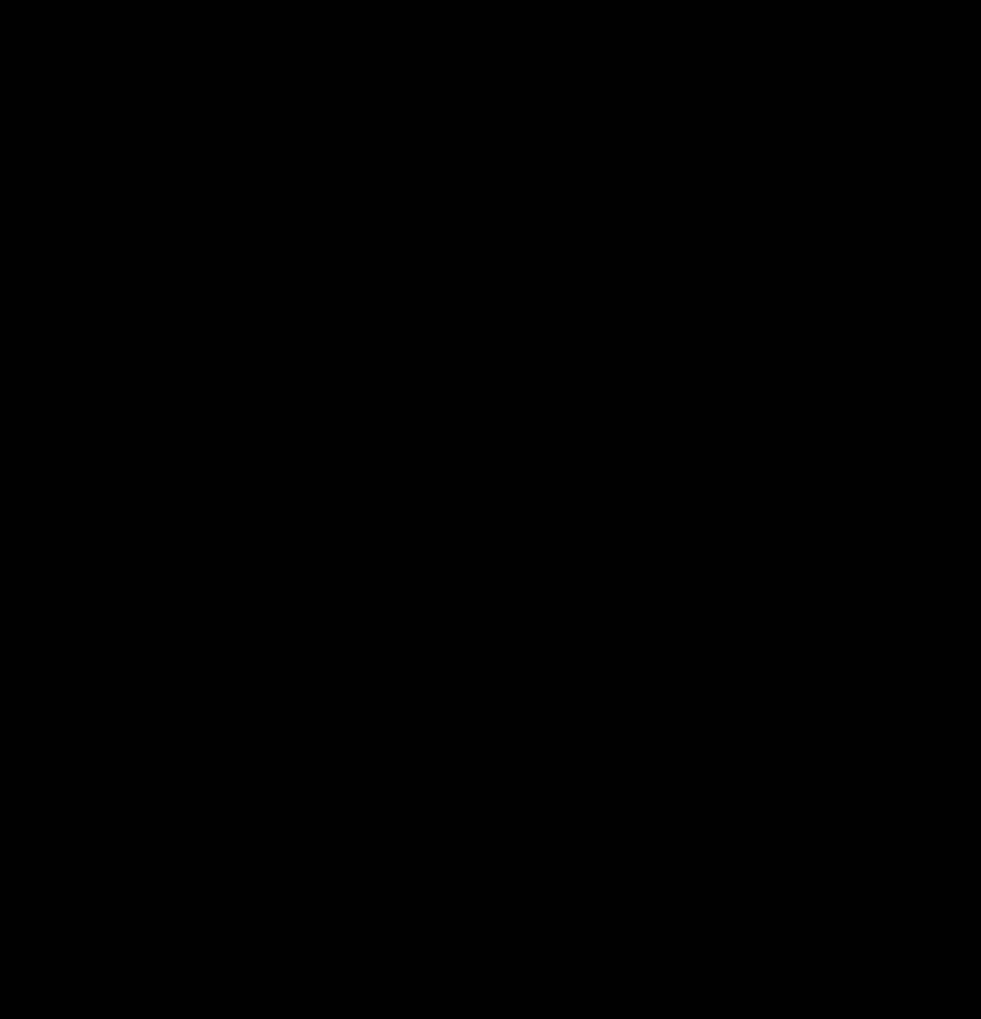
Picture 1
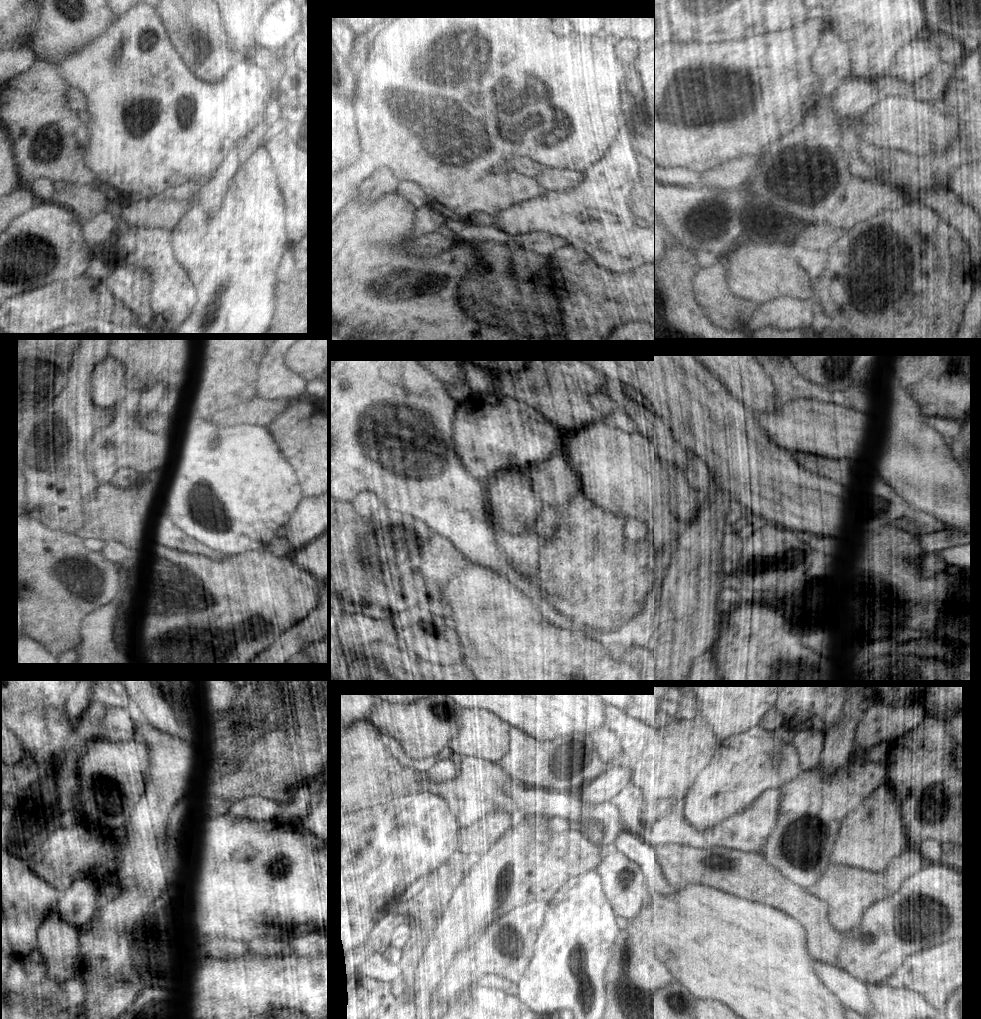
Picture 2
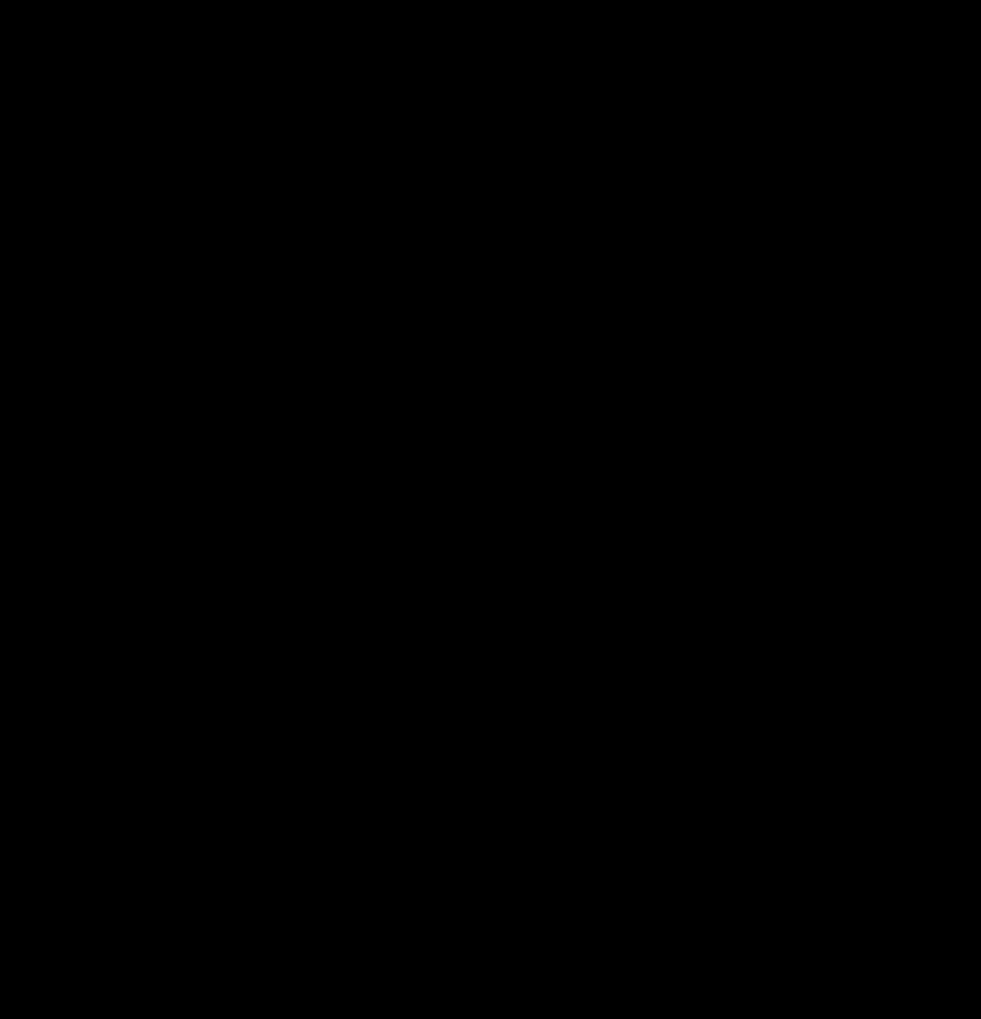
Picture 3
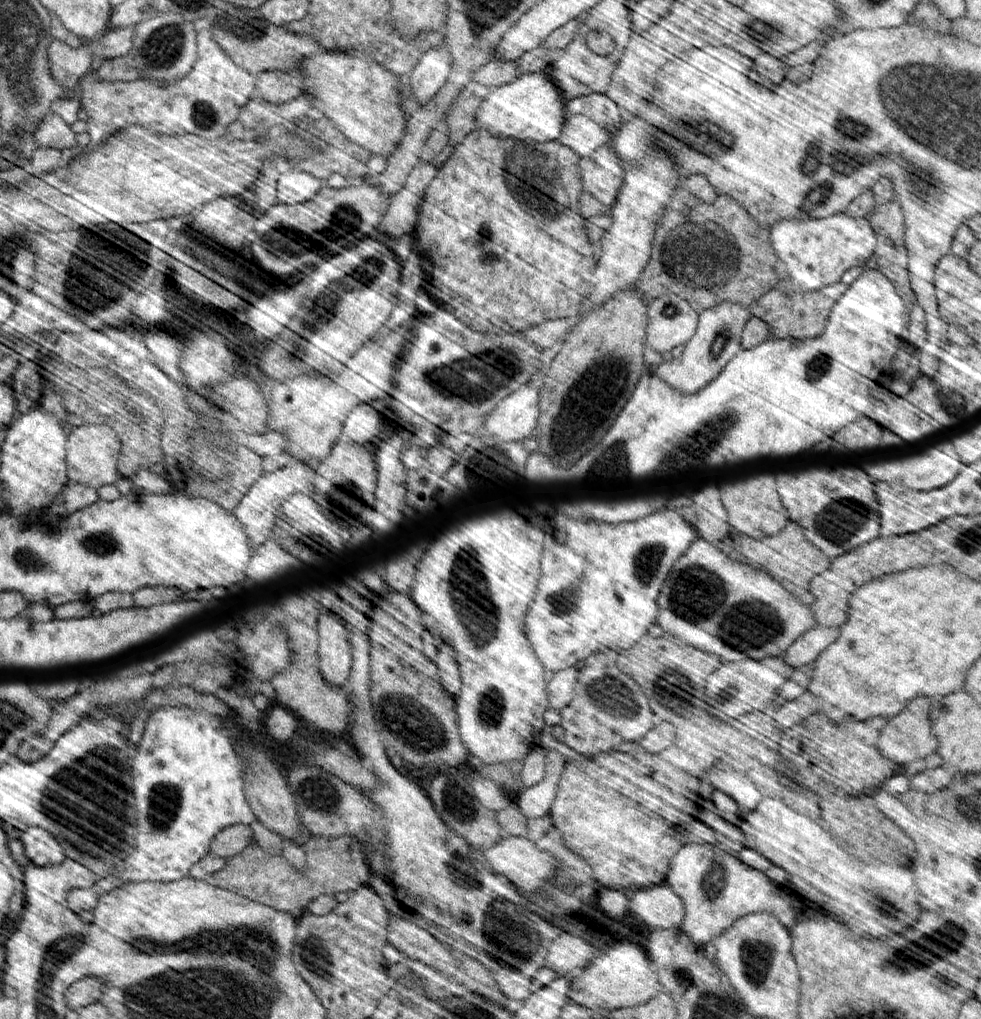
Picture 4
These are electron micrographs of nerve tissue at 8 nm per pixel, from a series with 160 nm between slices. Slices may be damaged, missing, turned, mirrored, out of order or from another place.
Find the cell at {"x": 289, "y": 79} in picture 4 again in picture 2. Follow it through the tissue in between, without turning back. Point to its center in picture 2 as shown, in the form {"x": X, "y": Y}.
{"x": 838, "y": 470}

